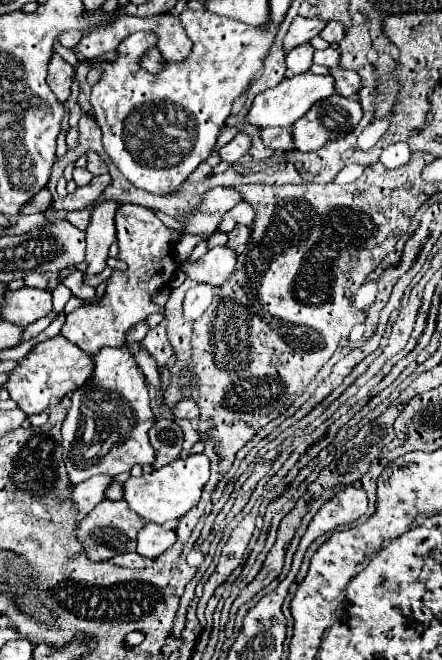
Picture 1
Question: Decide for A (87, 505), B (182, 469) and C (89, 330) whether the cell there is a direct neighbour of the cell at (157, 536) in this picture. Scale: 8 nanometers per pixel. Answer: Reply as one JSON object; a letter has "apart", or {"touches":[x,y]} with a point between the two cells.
{"A":"apart","B":{"touches":[157,525]},"C":"apart"}

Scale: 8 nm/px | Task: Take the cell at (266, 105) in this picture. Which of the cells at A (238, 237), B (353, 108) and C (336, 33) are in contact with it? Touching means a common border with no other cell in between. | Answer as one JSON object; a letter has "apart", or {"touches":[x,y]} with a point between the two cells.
{"A":"apart","B":{"touches":[310,107]},"C":"apart"}

